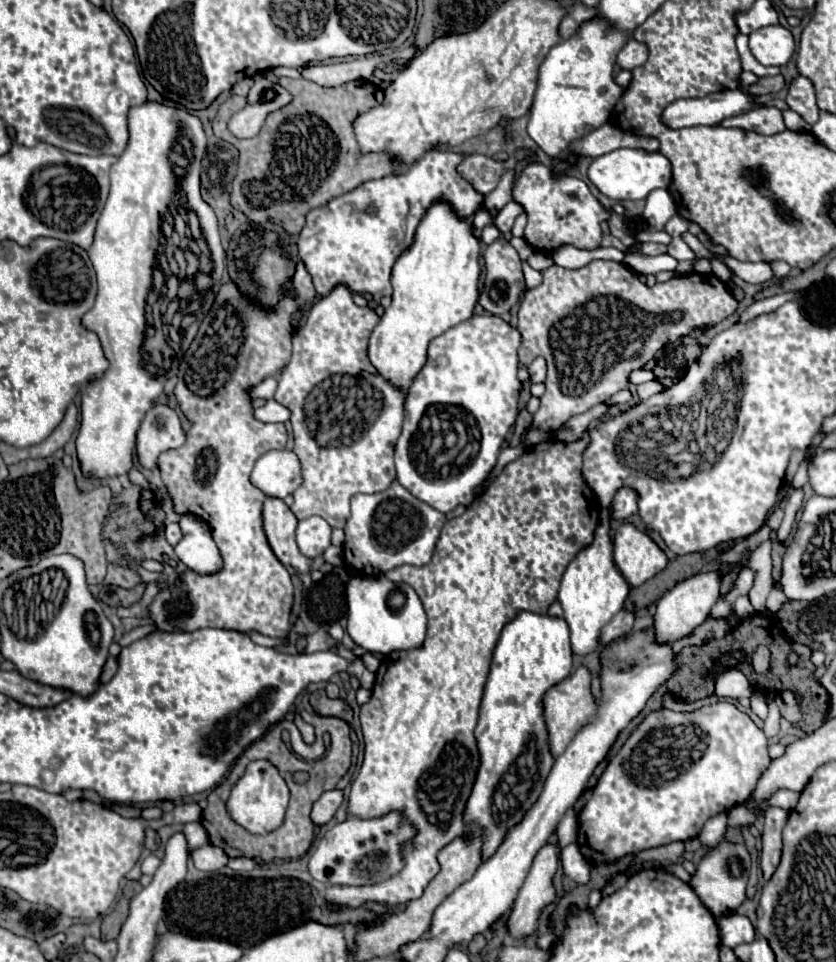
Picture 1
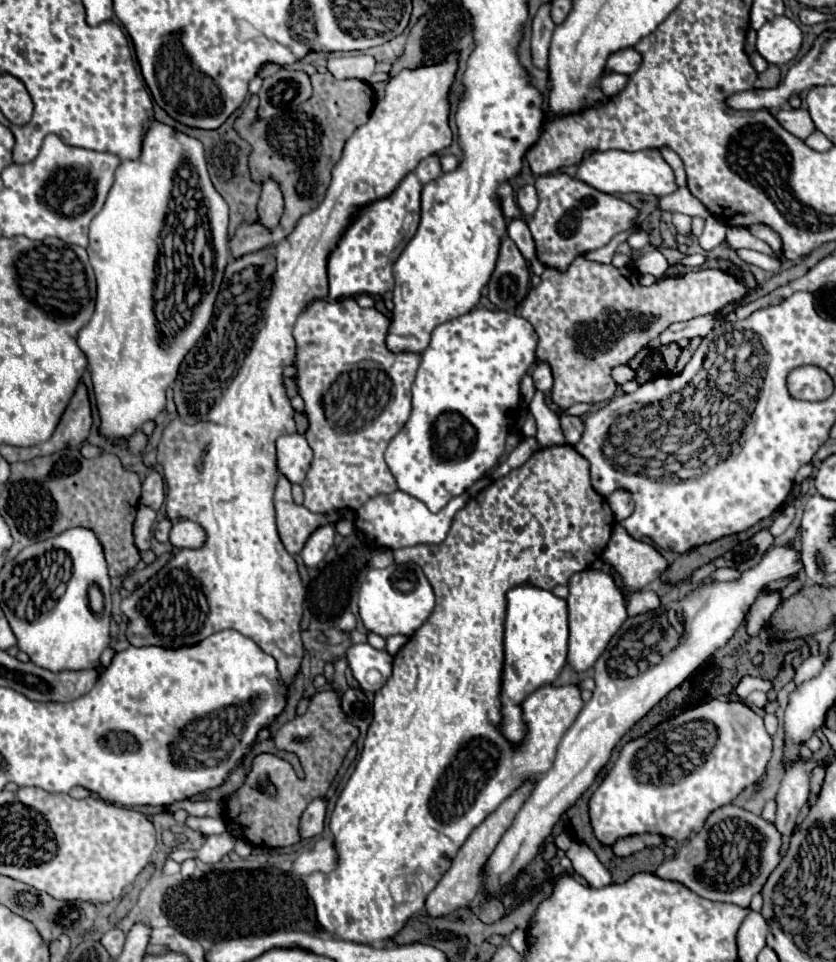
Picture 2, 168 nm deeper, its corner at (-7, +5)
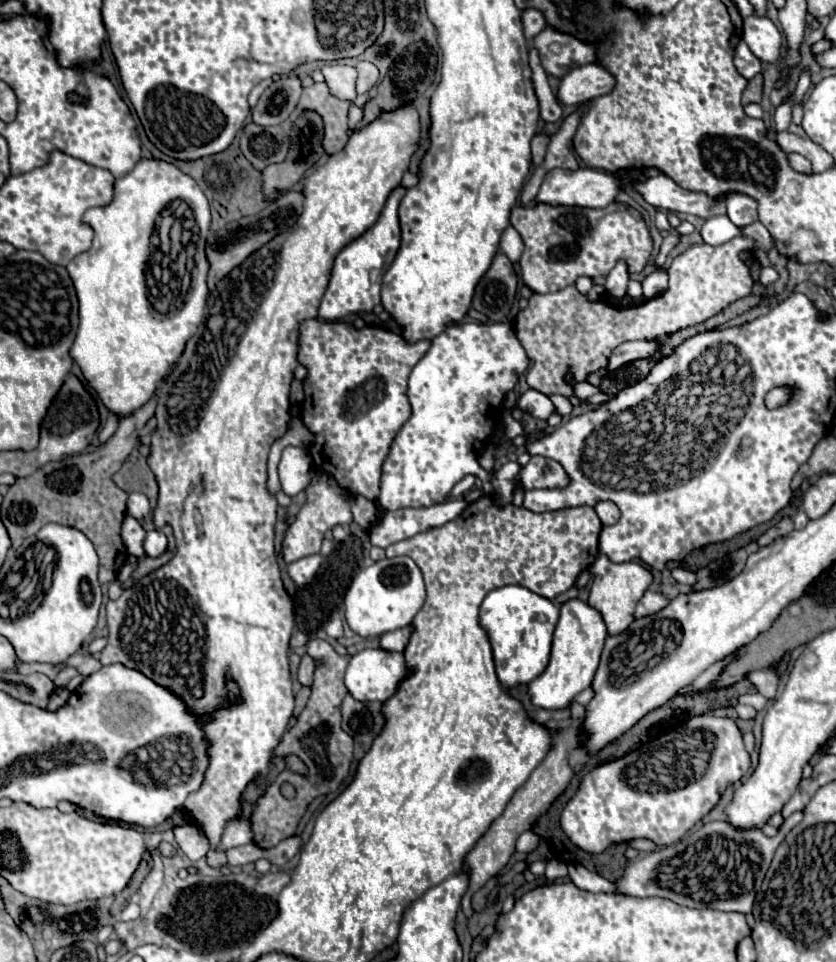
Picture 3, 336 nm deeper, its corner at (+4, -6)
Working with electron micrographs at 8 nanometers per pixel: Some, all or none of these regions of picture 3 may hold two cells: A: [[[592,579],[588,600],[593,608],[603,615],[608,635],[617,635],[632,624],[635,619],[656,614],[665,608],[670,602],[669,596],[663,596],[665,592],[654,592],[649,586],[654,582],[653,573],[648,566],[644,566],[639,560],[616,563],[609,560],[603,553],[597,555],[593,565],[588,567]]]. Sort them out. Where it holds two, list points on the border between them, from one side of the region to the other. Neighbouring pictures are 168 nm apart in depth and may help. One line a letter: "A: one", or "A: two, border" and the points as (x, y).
A: two, border (648, 589), (642, 594), (635, 605), (633, 615), (636, 618)

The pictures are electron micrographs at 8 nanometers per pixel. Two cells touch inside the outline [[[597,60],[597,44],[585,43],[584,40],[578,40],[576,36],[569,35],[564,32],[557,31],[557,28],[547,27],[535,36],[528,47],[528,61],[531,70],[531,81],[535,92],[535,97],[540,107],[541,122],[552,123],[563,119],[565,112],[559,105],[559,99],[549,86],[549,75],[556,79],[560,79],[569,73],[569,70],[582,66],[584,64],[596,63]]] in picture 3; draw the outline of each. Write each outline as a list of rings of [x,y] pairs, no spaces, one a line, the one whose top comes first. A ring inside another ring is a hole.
[[[547,27],[535,36],[530,46],[539,51],[541,66],[556,79],[569,73],[569,70],[584,64],[596,63],[597,44],[585,43],[576,36]]]
[[[529,45],[528,47],[528,61],[531,70],[531,81],[535,92],[535,97],[540,107],[541,122],[552,123],[563,119],[565,112],[559,105],[559,99],[554,94],[552,88],[549,86],[548,74],[541,66],[539,51]]]

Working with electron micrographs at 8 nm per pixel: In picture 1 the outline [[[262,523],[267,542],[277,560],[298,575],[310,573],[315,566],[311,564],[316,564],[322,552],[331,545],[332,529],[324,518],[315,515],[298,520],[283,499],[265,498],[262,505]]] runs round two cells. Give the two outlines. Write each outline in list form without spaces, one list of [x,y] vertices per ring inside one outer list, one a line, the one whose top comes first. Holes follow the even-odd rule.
[[[265,498],[262,505],[263,531],[277,560],[291,572],[310,573],[316,560],[299,550],[297,541],[298,519],[283,499]]]
[[[309,516],[298,520],[297,541],[302,554],[319,560],[320,555],[331,545],[332,529],[321,516]]]

